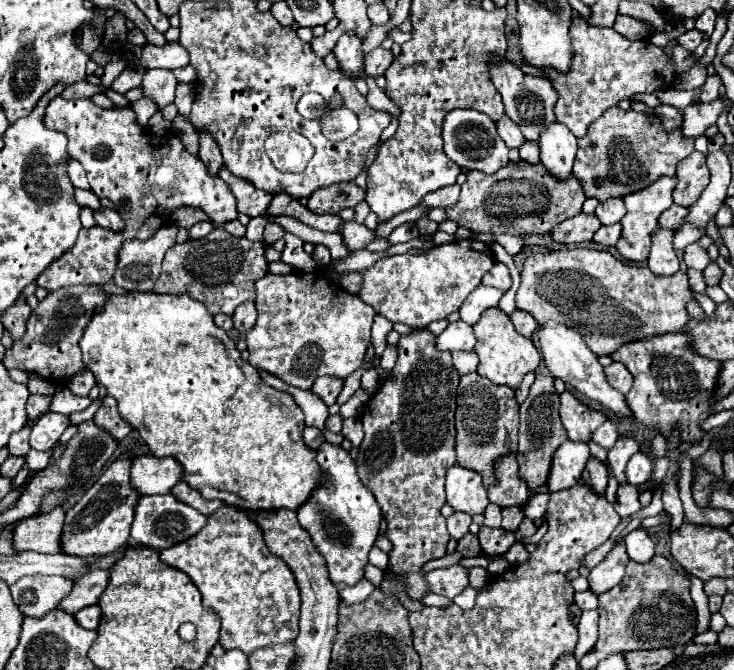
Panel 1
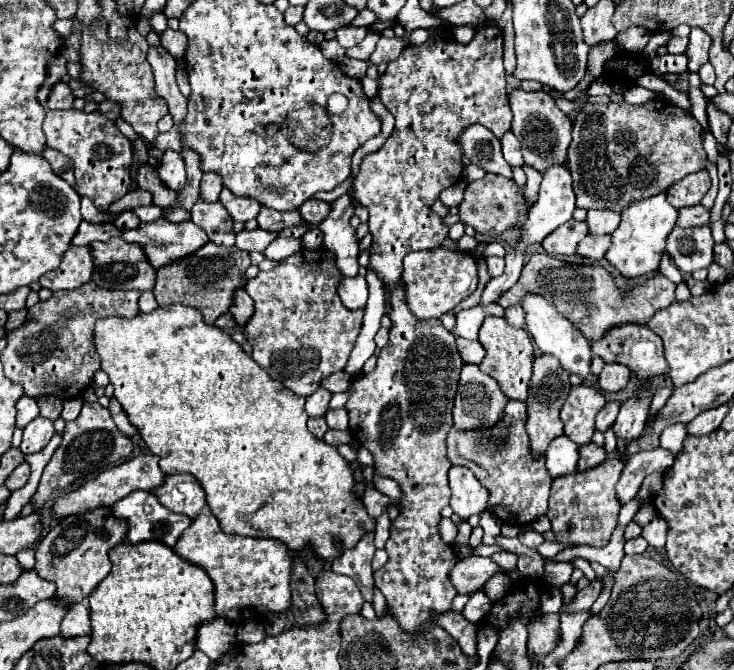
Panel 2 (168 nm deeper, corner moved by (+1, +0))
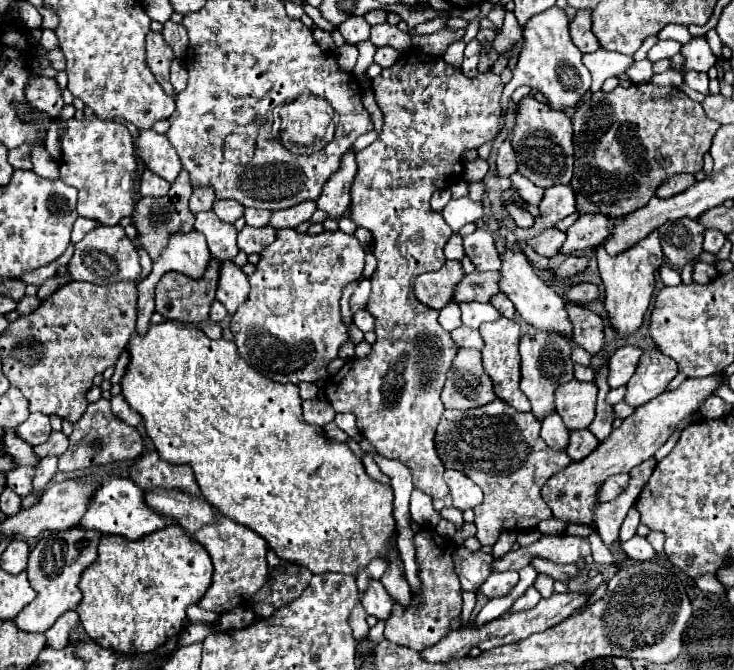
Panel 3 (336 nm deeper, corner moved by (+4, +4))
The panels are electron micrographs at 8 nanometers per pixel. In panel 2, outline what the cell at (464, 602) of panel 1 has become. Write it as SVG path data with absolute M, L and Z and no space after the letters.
M477 591L477 593L471 593L471 595L469 595L469 601L467 601L465 609L461 611L461 615L463 615L467 621L477 623L477 621L481 621L481 619L485 617L485 613L489 613L491 605L493 605L493 603L489 601L489 597L487 597L483 591Z

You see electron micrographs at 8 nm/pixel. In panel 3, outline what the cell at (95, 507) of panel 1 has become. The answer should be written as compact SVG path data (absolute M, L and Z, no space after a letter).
M72 527L72 529L50 535L50 539L38 541L38 545L30 553L30 561L26 569L28 581L32 583L32 589L38 593L38 597L28 607L24 607L20 615L16 615L14 623L18 625L20 631L44 633L56 623L56 619L62 613L74 609L80 603L82 593L78 589L78 581L82 577L82 571L98 557L96 551L98 551L100 539L102 539L102 533L98 531Z

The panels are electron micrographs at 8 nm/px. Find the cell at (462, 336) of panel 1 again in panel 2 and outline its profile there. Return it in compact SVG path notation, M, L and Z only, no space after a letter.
M497 303L495 305L489 305L489 307L473 307L473 309L467 309L467 311L459 311L457 313L457 321L455 321L455 327L451 329L451 333L455 337L463 337L463 339L477 339L477 331L483 323L485 317L489 315L497 315L497 317L503 317L503 307L499 307Z

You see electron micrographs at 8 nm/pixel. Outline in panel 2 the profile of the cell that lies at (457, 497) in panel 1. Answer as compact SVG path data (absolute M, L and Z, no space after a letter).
M451 467L449 469L449 487L451 487L451 509L469 519L471 515L479 515L487 507L489 491L475 479L475 475L467 467Z

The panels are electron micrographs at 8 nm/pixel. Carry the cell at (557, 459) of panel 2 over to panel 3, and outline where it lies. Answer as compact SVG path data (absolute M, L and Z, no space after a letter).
M550 413L544 417L540 435L546 441L546 445L550 445L552 449L560 451L560 449L566 449L568 445L568 429L564 427L564 421L560 419L558 413Z

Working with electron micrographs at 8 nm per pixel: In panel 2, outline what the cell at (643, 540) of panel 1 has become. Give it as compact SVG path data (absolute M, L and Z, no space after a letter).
M635 537L635 539L629 539L625 543L625 553L627 555L639 555L639 553L645 553L647 547L649 547L649 543L643 537Z

